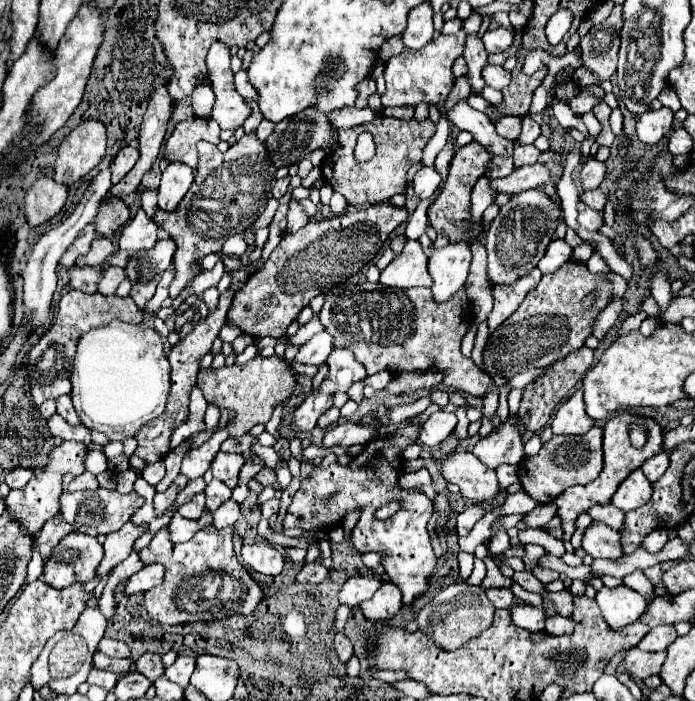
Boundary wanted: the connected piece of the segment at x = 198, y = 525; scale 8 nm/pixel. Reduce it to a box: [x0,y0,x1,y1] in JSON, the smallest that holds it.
[168,511,212,541]

